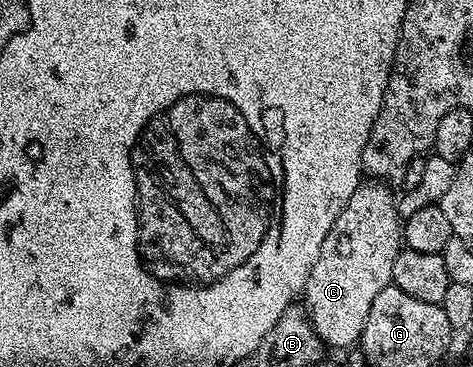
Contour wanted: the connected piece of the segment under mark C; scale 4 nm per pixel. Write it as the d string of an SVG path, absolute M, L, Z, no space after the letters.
M380 181L370 182L370 186L369 183L363 184L356 190L339 212L335 224L331 224L327 240L323 240L323 248L319 248L319 260L315 260L303 291L309 319L326 347L360 343L367 312L371 312L375 296L379 296L379 292L392 283L395 256L403 248L403 218L397 212L395 194Z

